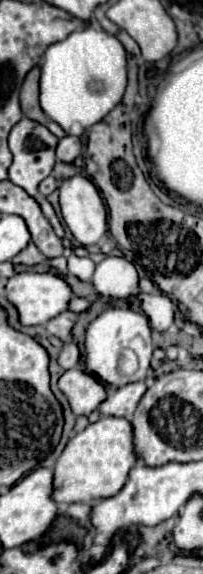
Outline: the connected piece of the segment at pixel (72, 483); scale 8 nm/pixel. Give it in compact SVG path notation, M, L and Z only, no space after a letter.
M100 418L94 424L88 424L80 434L76 434L60 454L54 466L52 498L54 502L72 504L72 502L96 502L100 498L114 496L122 490L128 478L128 470L136 464L134 444L132 444L132 426L126 418Z

